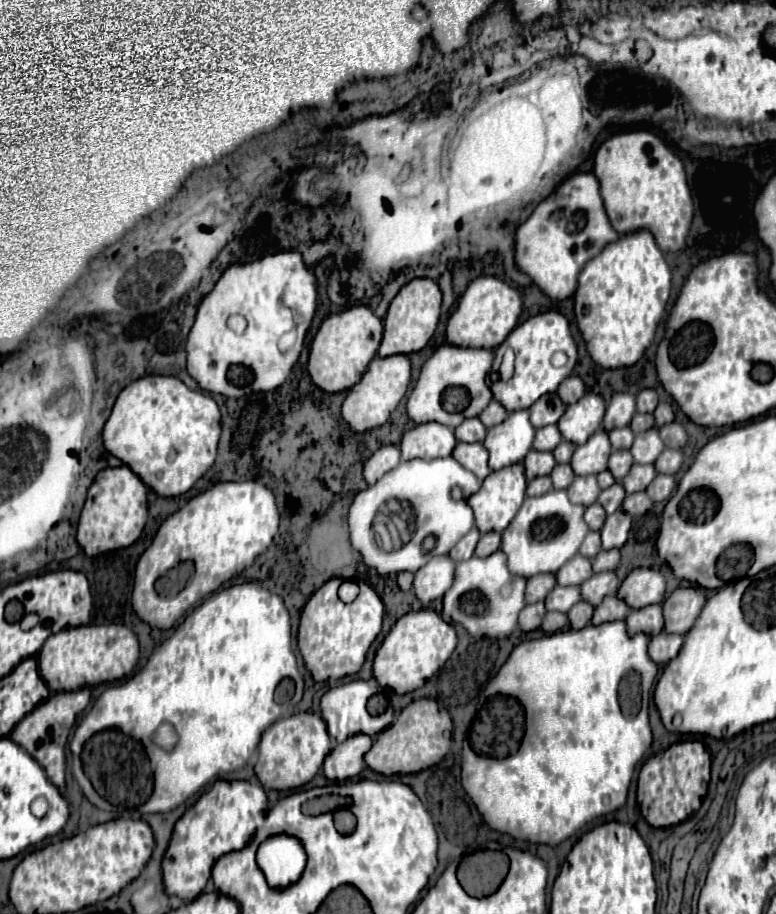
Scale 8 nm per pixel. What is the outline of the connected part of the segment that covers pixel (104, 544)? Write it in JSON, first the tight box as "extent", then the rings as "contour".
{"extent":[78,466,148,556],"contour":[[[128,466],[104,468],[94,478],[88,488],[88,498],[80,514],[78,524],[78,544],[88,556],[98,556],[104,552],[128,548],[138,540],[148,518],[148,488],[138,474]]]}

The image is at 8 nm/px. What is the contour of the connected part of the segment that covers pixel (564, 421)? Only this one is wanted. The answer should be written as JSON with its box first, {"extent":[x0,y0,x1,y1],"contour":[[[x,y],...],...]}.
{"extent":[558,392,604,444],"contour":[[[586,392],[578,402],[570,404],[558,422],[564,440],[572,444],[584,444],[598,428],[604,418],[604,400],[600,394]]]}

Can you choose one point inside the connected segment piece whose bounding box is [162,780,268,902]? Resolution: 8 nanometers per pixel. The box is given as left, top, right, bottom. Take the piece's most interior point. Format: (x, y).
(224, 819)

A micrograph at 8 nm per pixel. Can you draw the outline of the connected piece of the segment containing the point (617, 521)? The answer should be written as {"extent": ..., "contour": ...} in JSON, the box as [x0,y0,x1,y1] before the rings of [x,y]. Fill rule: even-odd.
{"extent":[600,510,632,550],"contour":[[[616,510],[614,514],[610,514],[600,530],[602,534],[602,548],[610,550],[610,548],[620,548],[624,546],[628,532],[632,528],[632,516],[624,514],[624,510]]]}

